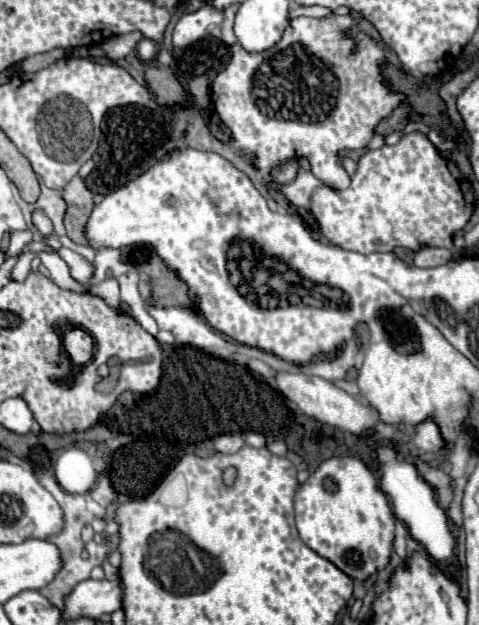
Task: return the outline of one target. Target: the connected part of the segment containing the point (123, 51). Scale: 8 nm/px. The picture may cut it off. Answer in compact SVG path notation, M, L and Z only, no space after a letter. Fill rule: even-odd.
M131 32L131 34L123 34L123 36L113 36L113 38L105 40L103 50L107 52L109 58L115 58L115 60L127 58L135 50L139 38L141 38L139 32Z

